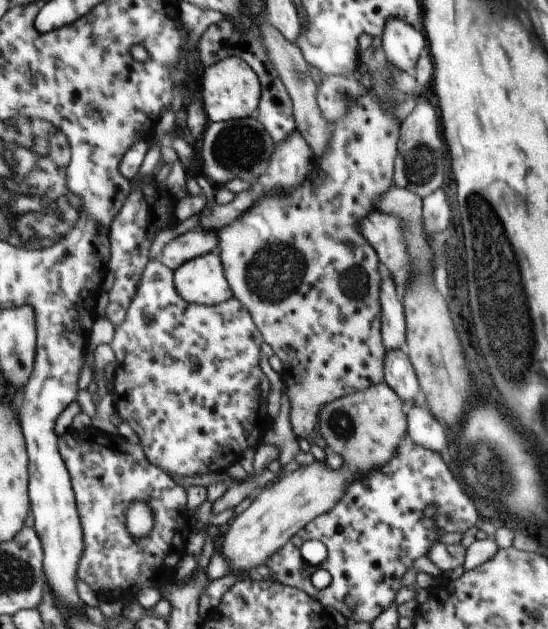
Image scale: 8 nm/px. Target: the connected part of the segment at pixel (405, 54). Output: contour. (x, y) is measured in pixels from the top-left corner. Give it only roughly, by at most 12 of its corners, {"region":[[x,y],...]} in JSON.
{"region":[[390,19],[381,34],[385,57],[415,76],[424,38],[413,25]]}

